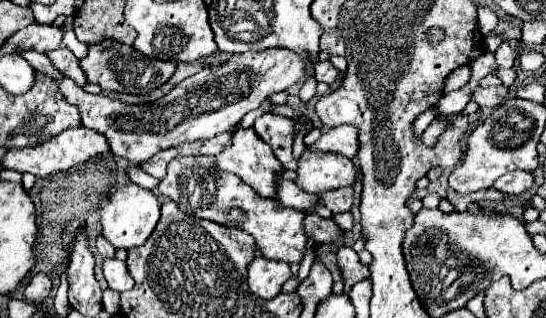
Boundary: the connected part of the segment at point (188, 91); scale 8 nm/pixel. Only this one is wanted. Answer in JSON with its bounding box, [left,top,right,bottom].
[19,48,311,164]

